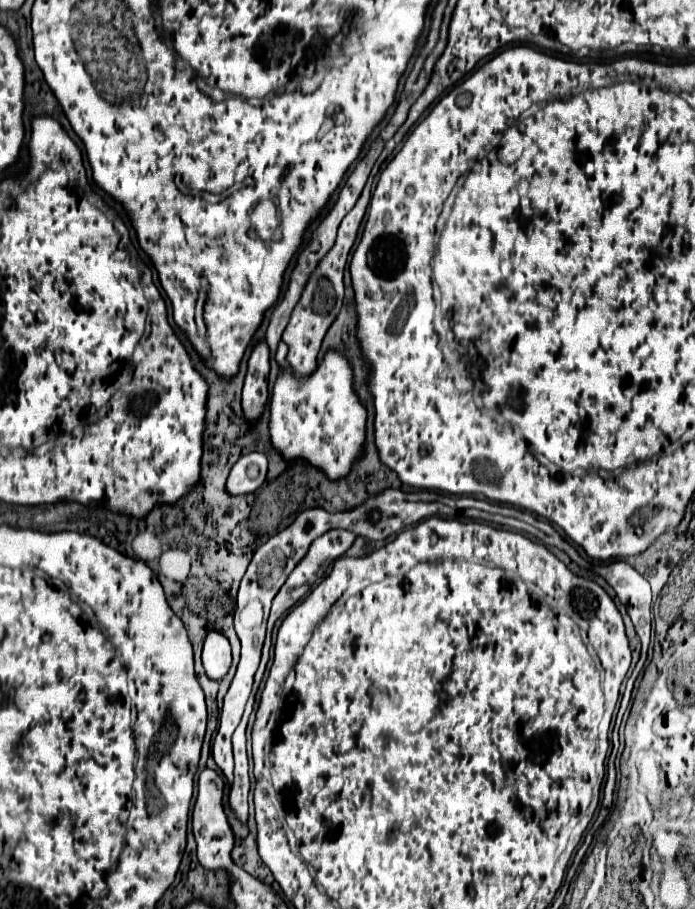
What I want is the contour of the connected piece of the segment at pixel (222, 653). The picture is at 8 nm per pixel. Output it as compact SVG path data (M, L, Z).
M209 632L203 646L203 668L205 674L219 682L231 668L231 646L221 632Z

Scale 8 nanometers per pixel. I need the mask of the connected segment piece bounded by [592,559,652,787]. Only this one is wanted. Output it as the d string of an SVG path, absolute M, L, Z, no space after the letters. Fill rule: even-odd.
M615 559L611 560L609 564L596 565L592 568L592 571L599 576L603 576L605 580L607 580L607 584L611 586L611 588L615 588L615 592L617 592L617 598L621 600L621 604L627 608L627 614L629 614L629 618L631 618L631 622L633 626L635 626L635 632L637 632L637 636L639 636L639 640L641 640L641 653L639 662L637 662L632 674L627 680L626 688L622 696L621 705L616 715L614 729L611 735L611 753L607 760L607 777L606 782L609 782L609 778L613 778L613 782L615 782L616 787L616 767L615 760L618 754L618 749L620 746L619 740L619 728L626 712L629 703L632 697L632 690L634 687L634 683L644 668L645 662L647 660L648 648L651 641L651 626L652 626L652 614L651 614L651 606L652 606L652 591L649 582L639 573L635 568L627 564L627 562L623 559Z

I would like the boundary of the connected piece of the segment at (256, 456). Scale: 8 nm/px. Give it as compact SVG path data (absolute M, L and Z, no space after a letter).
M249 452L241 456L227 478L227 490L231 494L255 492L267 474L267 456L263 452Z

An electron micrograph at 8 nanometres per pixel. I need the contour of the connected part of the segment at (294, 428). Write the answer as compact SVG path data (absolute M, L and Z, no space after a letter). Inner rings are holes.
M281 342L275 361L281 368L269 402L269 432L273 446L285 458L303 458L321 468L327 478L347 476L365 440L365 406L351 388L351 366L337 352L327 352L323 364L306 377L297 377L286 361L287 344Z

